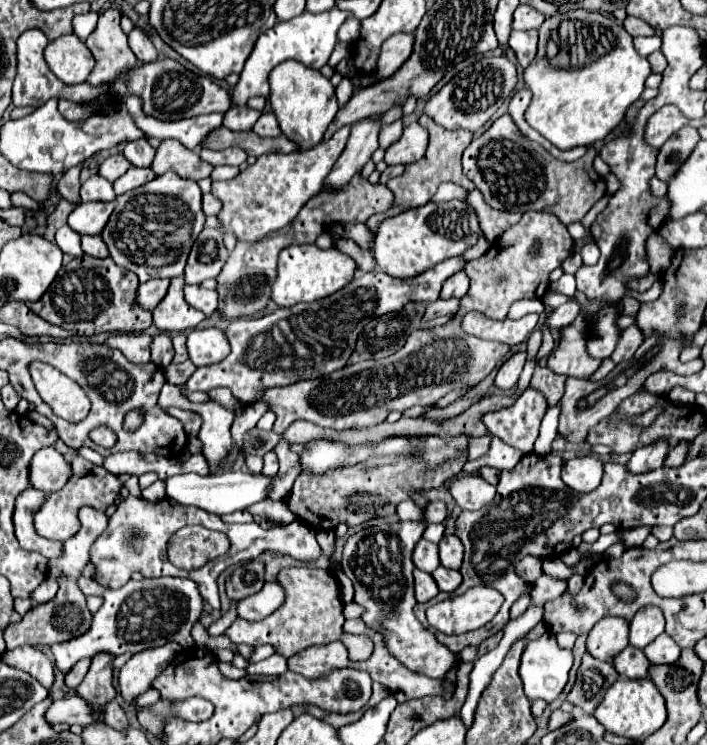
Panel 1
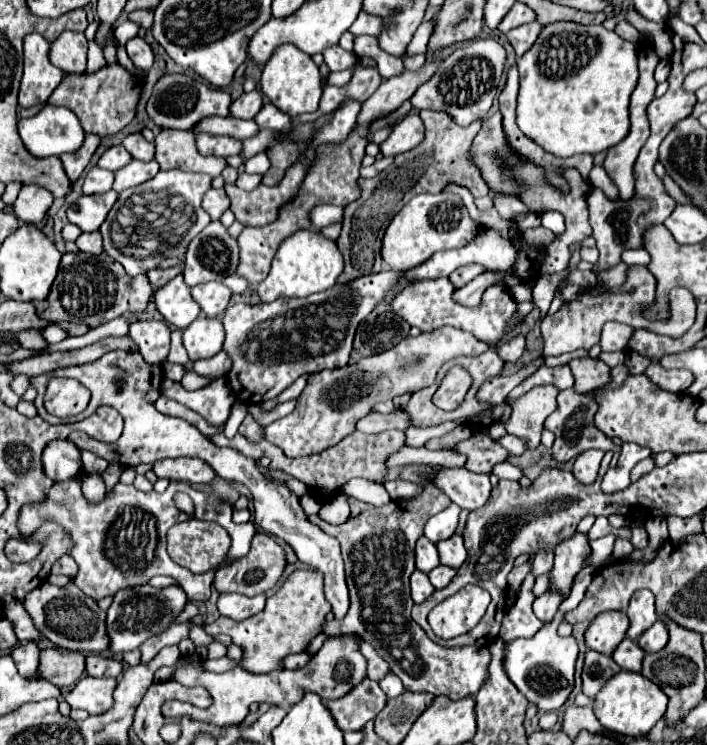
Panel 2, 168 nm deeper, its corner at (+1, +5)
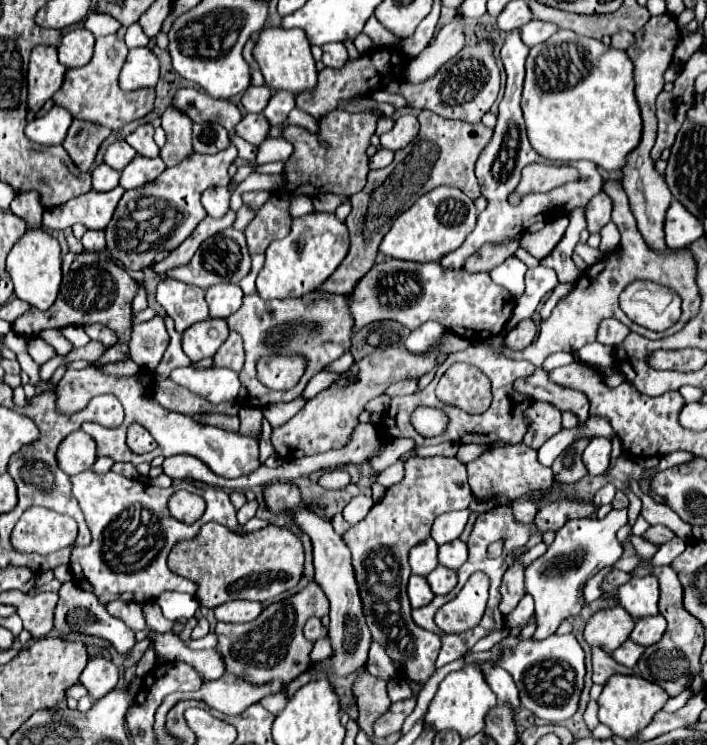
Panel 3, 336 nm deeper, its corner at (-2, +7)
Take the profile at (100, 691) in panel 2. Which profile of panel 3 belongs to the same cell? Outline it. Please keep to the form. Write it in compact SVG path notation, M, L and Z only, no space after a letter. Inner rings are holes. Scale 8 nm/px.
M101 654L89 658L89 664L81 674L81 684L89 690L89 696L93 700L99 700L105 694L109 694L117 686L117 680L119 680L119 668Z

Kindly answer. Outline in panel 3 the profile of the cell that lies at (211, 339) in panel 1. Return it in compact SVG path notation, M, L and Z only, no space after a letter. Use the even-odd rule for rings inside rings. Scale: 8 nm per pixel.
M209 318L205 322L193 324L183 332L183 352L193 360L203 360L215 356L219 346L227 340L229 328L225 320L219 318Z

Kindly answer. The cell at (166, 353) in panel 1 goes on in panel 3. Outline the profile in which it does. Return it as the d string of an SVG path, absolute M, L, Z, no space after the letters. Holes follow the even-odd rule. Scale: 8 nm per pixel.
M155 316L149 322L133 326L131 338L129 338L131 360L149 370L155 370L163 358L167 344L169 344L169 336L167 336L163 318Z

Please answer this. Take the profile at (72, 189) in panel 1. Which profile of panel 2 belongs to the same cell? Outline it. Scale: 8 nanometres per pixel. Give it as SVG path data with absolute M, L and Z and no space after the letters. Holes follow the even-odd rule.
M86 134L86 140L84 140L84 144L82 144L82 148L78 152L74 152L74 154L62 154L60 156L70 182L76 182L78 176L84 172L84 168L90 162L90 158L92 158L94 150L98 148L98 144L100 144L100 136Z

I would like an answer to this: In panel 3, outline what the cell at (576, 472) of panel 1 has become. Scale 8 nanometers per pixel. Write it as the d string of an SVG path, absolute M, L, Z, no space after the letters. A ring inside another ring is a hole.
M593 438L589 442L589 446L583 450L583 464L587 466L591 476L605 474L611 464L611 440L609 438Z

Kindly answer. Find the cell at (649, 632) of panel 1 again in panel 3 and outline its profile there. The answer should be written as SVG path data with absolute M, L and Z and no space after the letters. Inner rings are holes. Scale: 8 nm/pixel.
M655 574L637 576L617 588L619 604L633 616L653 616L659 614L657 600L659 600L659 582Z

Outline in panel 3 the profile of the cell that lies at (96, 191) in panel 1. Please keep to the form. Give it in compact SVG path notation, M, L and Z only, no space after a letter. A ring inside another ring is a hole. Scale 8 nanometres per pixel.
M99 164L93 170L93 190L107 192L107 190L113 190L117 184L119 184L119 172L109 168L107 164Z

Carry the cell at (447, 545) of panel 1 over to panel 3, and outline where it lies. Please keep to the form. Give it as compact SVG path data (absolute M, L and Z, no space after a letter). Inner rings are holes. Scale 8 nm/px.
M453 540L449 544L439 546L439 564L451 570L459 570L467 560L467 544L461 540Z

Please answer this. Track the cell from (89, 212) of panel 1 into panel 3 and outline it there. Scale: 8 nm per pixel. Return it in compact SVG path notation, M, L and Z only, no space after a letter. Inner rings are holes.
M117 186L109 192L87 192L79 198L73 198L65 202L59 208L45 210L43 214L43 226L51 230L65 230L73 224L81 222L89 230L105 230L111 222L111 216L117 208L117 202L123 196L123 188Z

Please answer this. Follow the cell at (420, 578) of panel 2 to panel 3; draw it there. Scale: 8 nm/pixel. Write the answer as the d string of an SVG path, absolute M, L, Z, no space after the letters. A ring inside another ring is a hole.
M415 574L409 578L407 596L409 596L409 602L411 602L413 608L421 608L421 606L429 604L435 598L435 594L431 592L427 580L423 576L415 576Z

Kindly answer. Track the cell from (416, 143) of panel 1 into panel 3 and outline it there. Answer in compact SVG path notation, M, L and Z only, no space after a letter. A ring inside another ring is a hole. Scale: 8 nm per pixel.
M403 114L395 120L393 128L381 136L381 146L387 150L401 150L407 146L419 132L419 122L415 114Z

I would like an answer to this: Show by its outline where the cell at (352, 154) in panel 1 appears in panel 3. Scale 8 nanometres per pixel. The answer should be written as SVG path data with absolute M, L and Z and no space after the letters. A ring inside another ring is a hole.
M455 10L455 20L439 30L439 34L433 38L433 42L419 54L415 60L409 62L407 66L407 82L421 84L427 78L435 76L435 72L449 60L453 58L463 46L465 46L465 36L463 36L463 16L461 10Z

